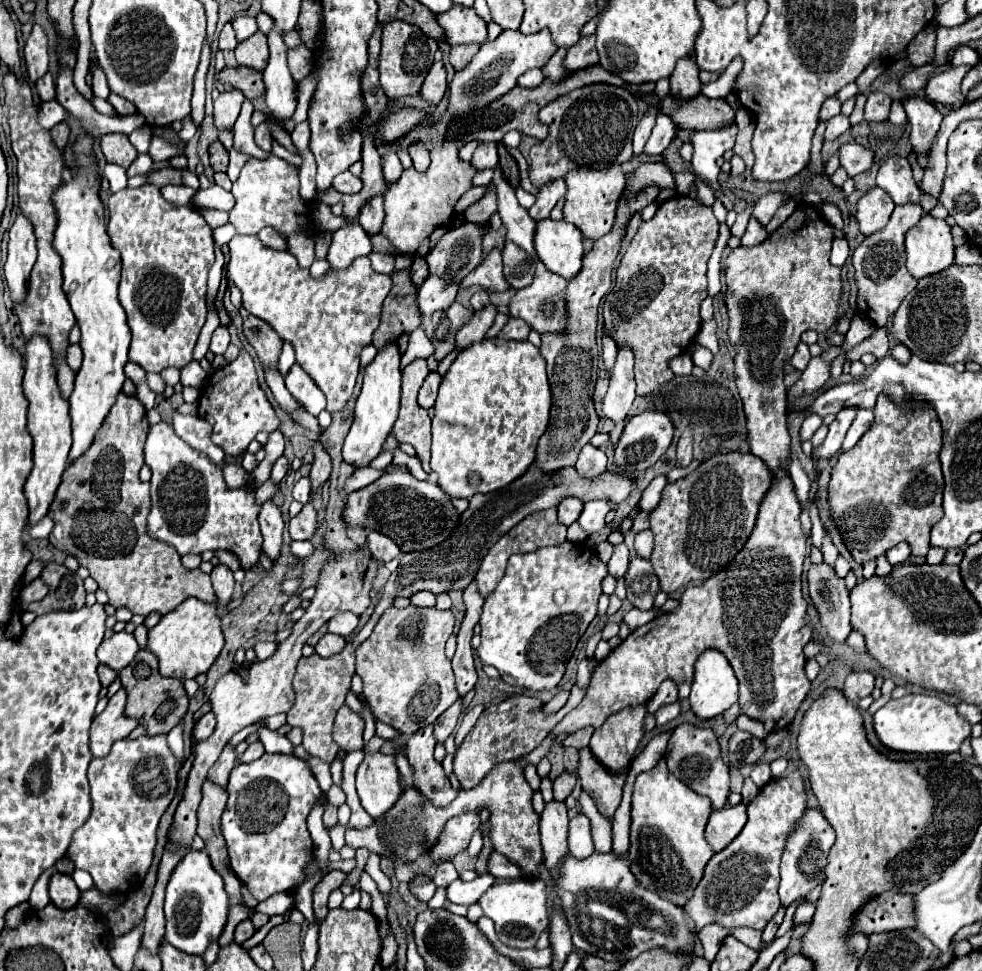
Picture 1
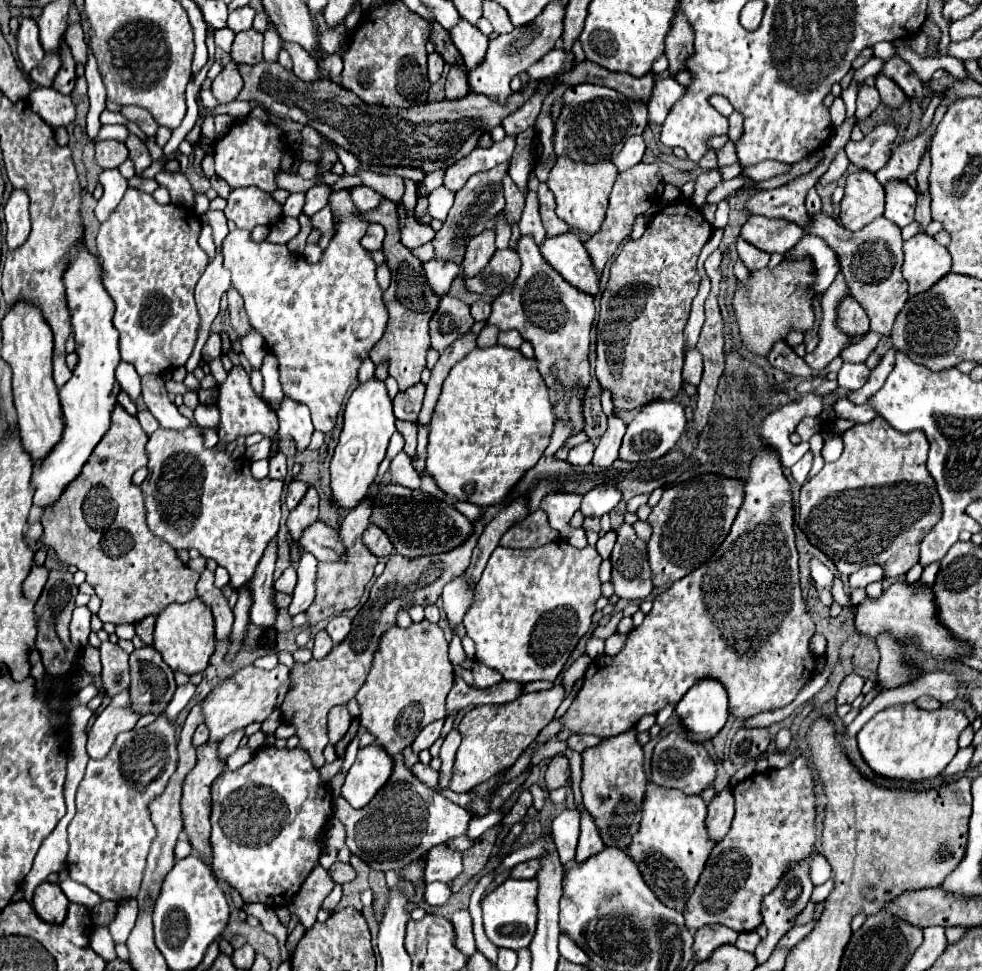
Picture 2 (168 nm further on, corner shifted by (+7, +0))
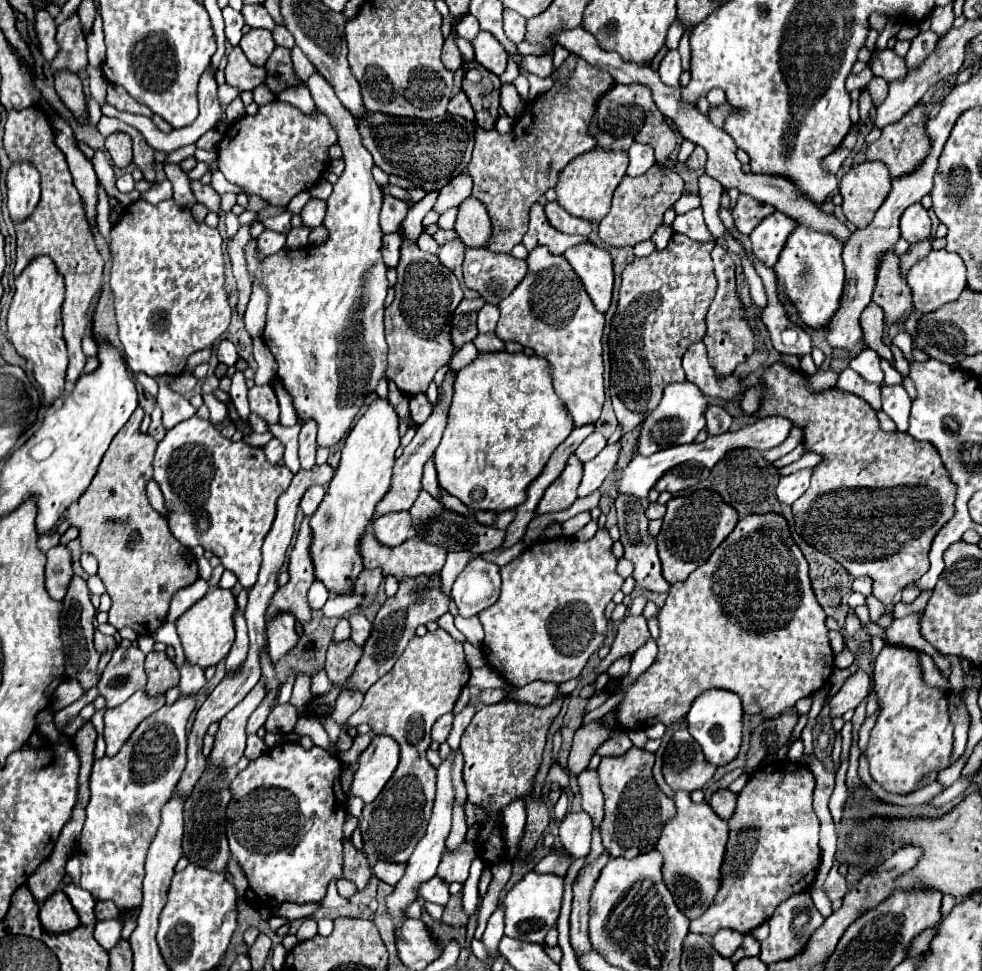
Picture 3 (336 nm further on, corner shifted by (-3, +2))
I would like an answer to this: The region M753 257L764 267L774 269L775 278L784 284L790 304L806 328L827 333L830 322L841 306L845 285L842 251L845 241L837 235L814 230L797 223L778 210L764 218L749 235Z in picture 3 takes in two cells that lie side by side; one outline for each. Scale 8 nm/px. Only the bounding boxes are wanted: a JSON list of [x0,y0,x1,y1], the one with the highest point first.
[[749,210,795,268],[773,222,845,333]]

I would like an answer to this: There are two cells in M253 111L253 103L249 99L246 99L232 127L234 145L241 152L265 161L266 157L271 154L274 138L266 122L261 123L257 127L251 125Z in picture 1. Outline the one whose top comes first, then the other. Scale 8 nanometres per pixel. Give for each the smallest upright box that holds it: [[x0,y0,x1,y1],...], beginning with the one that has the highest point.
[[232,99,269,161],[254,122,273,154]]

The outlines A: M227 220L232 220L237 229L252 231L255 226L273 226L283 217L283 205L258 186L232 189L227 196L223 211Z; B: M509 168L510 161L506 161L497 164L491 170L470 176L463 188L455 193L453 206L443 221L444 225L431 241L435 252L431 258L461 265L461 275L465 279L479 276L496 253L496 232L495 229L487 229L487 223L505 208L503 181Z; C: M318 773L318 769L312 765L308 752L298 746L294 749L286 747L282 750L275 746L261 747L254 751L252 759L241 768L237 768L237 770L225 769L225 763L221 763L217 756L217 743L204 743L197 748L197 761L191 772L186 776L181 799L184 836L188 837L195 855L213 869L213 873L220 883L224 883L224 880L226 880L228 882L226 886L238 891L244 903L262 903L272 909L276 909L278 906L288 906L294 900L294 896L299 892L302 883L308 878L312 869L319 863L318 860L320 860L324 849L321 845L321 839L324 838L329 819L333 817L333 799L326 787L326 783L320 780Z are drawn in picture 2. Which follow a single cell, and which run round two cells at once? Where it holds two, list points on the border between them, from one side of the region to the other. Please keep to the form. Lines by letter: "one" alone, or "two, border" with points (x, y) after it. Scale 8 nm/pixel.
A: one
B: two, border (486, 229), (484, 228), (466, 244), (461, 265)
C: two, border (224, 768), (210, 786), (209, 842), (212, 851), (211, 866)

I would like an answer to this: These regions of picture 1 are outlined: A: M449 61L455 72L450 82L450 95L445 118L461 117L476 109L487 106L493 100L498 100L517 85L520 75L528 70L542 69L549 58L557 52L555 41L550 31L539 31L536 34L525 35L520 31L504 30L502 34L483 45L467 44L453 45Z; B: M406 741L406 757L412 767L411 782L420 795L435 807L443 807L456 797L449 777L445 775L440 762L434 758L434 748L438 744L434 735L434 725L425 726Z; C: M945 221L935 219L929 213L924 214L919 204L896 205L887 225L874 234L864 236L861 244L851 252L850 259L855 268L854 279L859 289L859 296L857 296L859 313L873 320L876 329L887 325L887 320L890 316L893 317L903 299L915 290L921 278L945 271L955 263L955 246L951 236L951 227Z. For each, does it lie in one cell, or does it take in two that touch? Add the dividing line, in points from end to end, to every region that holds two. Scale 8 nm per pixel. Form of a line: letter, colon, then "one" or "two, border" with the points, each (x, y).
A: two, border (480, 45), (465, 67), (455, 71)
B: one
C: two, border (924, 214), (904, 236), (903, 241), (906, 268), (918, 280)

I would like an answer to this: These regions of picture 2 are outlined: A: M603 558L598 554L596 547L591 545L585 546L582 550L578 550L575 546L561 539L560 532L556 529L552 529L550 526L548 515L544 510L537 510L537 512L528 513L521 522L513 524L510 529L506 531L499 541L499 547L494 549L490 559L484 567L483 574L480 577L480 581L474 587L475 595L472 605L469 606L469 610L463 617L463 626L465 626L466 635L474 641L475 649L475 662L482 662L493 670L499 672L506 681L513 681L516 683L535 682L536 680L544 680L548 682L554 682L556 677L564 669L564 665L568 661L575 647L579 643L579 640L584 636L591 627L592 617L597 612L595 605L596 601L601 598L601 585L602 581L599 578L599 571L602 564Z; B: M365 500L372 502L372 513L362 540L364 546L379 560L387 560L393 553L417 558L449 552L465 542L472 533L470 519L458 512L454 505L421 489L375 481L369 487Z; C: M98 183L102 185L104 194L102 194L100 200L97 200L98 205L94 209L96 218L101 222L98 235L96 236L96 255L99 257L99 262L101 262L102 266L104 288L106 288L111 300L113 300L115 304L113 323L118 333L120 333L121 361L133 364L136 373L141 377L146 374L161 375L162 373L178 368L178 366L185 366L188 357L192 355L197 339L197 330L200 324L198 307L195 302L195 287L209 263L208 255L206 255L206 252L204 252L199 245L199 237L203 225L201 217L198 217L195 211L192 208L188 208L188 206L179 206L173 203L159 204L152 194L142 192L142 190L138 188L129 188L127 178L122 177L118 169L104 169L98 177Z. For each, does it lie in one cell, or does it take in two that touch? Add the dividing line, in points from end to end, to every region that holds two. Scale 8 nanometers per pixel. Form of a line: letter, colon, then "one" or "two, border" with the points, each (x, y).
A: two, border (560, 539), (558, 538), (531, 548), (499, 546)
B: two, border (370, 524), (372, 523), (379, 527), (387, 535), (395, 552)
C: two, border (128, 186), (119, 202), (101, 222)

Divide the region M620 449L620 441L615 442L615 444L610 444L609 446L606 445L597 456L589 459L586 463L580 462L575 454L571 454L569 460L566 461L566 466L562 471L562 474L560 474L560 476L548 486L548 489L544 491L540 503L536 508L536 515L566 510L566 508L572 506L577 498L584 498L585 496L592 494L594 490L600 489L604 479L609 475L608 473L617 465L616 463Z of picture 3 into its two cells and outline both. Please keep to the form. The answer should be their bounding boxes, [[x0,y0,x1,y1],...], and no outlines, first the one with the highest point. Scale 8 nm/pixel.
[[577,441,620,498],[536,454,583,514]]

